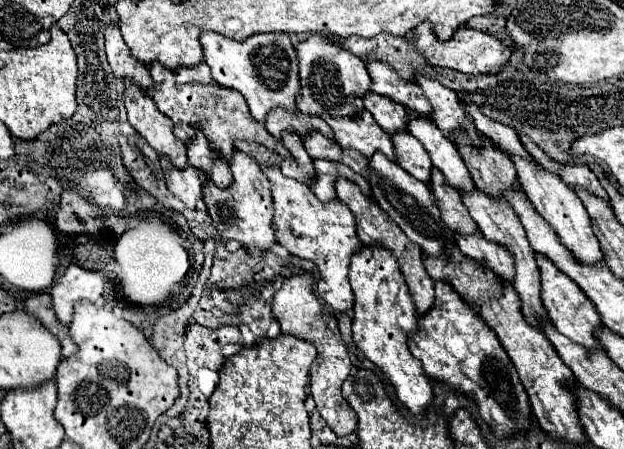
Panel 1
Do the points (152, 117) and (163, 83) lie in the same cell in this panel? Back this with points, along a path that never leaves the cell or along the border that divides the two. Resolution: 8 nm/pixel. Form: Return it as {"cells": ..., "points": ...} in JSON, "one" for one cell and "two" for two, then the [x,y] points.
{"cells":"two","points":[[148,92],[156,103],[158,110],[168,116],[169,119],[172,119],[175,139],[181,140],[187,145]]}

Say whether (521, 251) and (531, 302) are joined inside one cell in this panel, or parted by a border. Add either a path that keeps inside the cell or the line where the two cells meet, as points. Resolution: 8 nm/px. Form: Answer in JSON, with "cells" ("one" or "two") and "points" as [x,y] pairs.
{"cells":"one","points":[[525,277]]}

